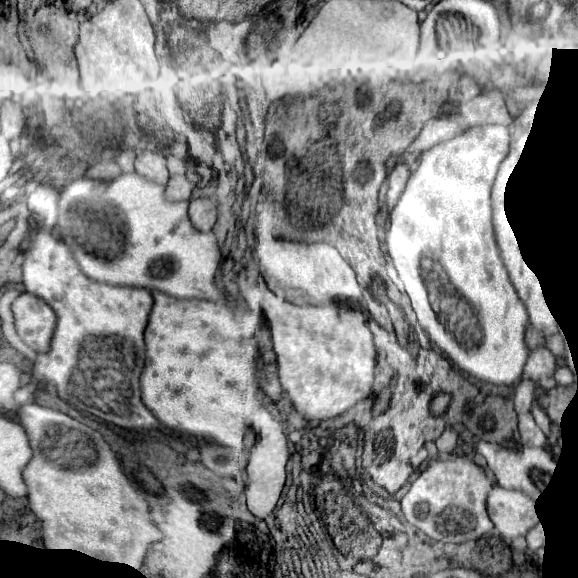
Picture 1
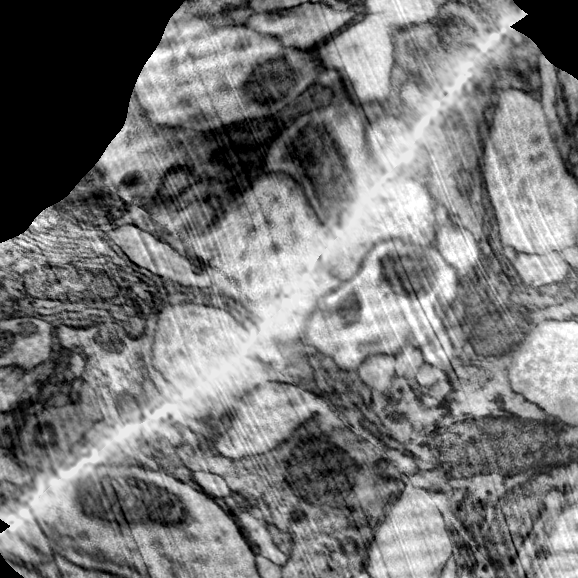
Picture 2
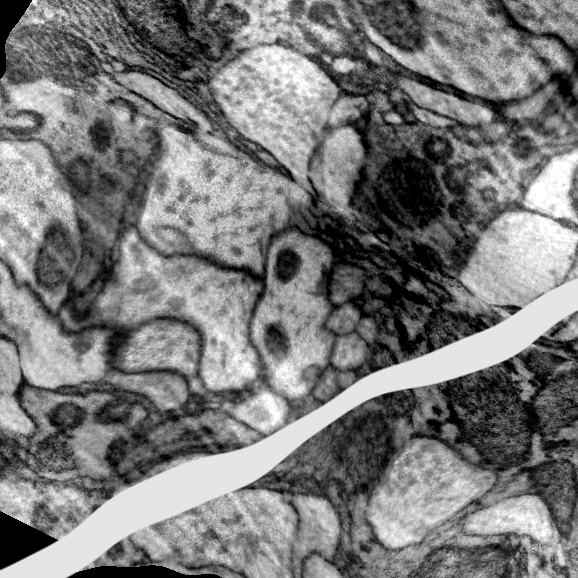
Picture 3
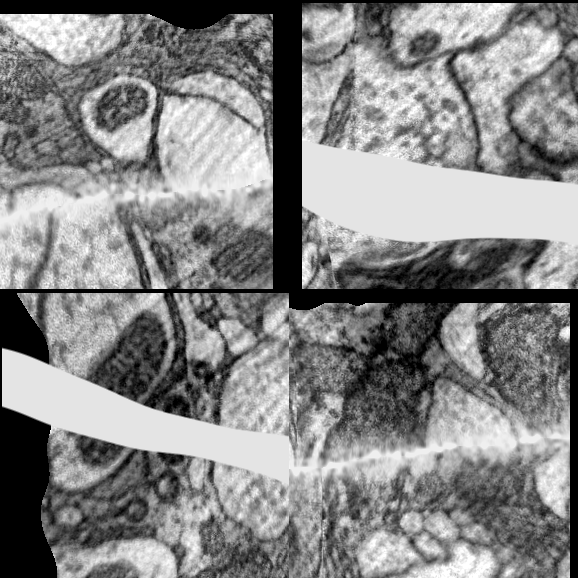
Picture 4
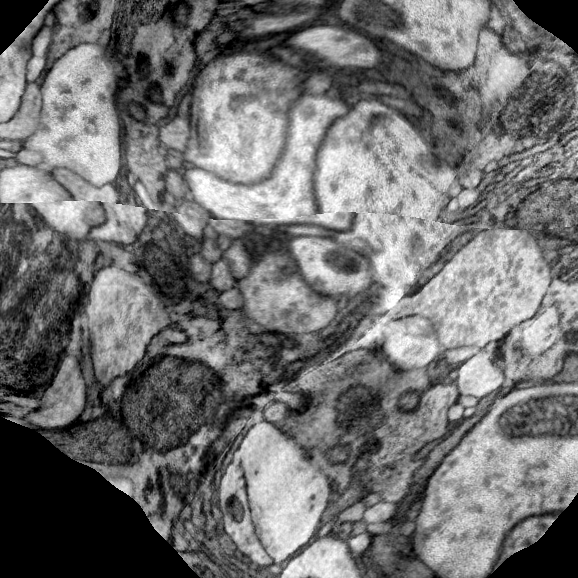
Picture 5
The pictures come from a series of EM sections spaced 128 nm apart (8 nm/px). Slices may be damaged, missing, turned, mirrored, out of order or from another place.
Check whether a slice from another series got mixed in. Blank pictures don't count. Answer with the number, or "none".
none

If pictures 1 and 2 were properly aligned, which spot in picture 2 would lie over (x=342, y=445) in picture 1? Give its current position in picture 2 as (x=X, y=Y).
(x=134, y=311)

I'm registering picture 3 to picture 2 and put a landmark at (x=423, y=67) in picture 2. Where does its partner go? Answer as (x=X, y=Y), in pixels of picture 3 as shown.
(x=80, y=416)

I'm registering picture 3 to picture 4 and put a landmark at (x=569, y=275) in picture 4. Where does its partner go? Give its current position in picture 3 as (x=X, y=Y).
(x=25, y=335)

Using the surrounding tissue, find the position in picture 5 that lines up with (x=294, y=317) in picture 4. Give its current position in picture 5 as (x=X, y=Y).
(x=161, y=526)

